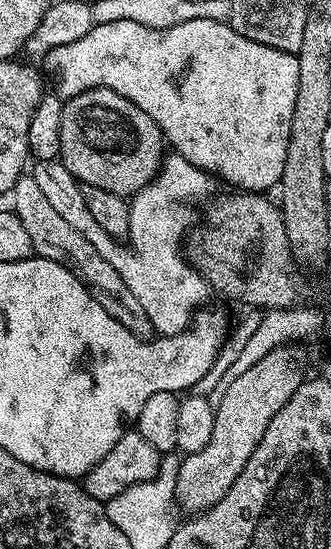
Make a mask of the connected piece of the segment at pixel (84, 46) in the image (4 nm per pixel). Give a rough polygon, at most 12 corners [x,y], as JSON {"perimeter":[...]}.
{"perimeter":[[203,18],[43,57],[243,192],[281,182],[299,66]]}

